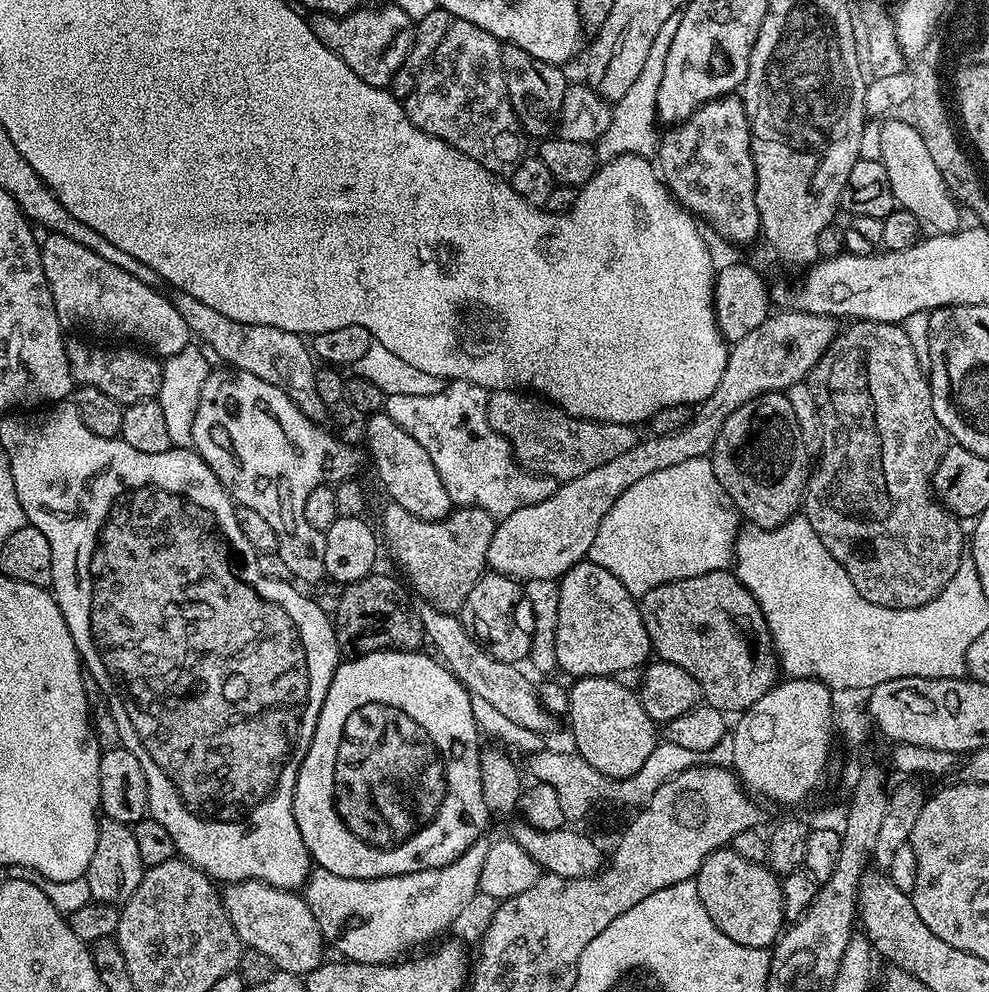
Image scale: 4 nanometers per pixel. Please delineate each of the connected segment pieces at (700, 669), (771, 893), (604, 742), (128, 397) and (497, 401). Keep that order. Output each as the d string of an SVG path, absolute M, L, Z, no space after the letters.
M731 571L707 572L654 586L654 590L639 597L638 603L652 652L659 659L682 666L686 674L691 674L694 682L698 682L703 703L725 714L739 714L776 687L781 671L772 646L772 635L768 633L758 602Z
M725 846L716 849L702 862L700 871L696 873L694 879L698 898L702 898L702 906L706 914L710 914L714 926L718 926L718 930L722 930L726 938L738 942L738 946L766 949L771 949L780 939L786 924L784 898L780 889L780 880L771 868L750 862L742 858L742 854L738 854L731 846Z
M582 676L571 685L568 694L568 715L566 723L572 727L572 740L575 751L580 754L594 768L609 776L610 779L630 778L646 763L646 758L658 743L658 725L656 721L646 714L639 695L632 692L624 684L619 684L619 679L611 676Z
M69 339L67 345L72 379L77 385L94 386L94 390L102 390L102 394L110 394L110 398L125 406L139 400L159 397L162 386L162 364L155 355L136 346L103 348L100 344L87 344L84 340Z
M520 390L492 392L488 398L488 421L502 438L508 440L516 459L539 476L567 482L614 458L626 454L638 442L637 429L631 424L602 424L599 420L579 420L561 408Z

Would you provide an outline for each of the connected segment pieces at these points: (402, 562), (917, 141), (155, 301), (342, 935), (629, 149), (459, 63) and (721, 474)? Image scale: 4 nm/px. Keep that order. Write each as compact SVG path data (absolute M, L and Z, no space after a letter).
M388 502L385 505L384 513L380 516L379 531L382 533L383 543L385 540L392 547L392 556L396 559L397 566L404 571L403 579L410 585L411 591L417 597L420 595L424 602L437 608L439 612L459 613L460 607L466 602L466 594L474 590L474 582L478 582L478 578L483 576L488 568L490 540L494 538L497 521L481 508L457 507L441 520L423 520L410 514L410 510L402 510L402 506L397 504Z
M885 119L884 129L879 129L881 152L878 159L886 166L886 174L890 174L890 188L894 190L897 205L910 210L910 214L920 219L921 225L928 227L929 224L933 233L960 231L961 205L942 178L942 170L934 166L934 158L930 158L926 142L922 142L922 134L918 134L916 125L907 119L892 119Z
M57 232L51 233L40 246L40 257L61 324L71 326L75 320L81 320L100 332L125 336L128 339L125 341L149 344L144 346L160 358L173 356L178 354L178 350L189 347L186 318L178 314L171 299L163 296L165 293L161 289L138 282L138 278L126 274L126 270L118 270L118 266L106 262L106 258L94 254L94 250L86 250L86 246L80 246Z
M481 838L454 862L410 874L373 880L342 878L330 870L313 867L302 889L325 941L354 964L387 964L403 957L407 948L424 944L450 927L464 907L480 892L480 875L489 841Z
M675 15L666 18L666 22L662 22L662 30L658 30L658 35L654 37L654 42L650 46L650 55L642 65L642 71L638 74L638 78L630 85L630 90L626 90L626 94L622 94L622 98L615 101L609 128L595 145L596 155L601 161L607 162L616 156L652 158L657 155L657 141L655 139L648 140L648 131L654 126L657 127L658 124L656 118L658 86L662 82L662 74L666 66L666 53L670 50L670 42L674 38L674 30L678 30L679 21L679 15Z
M453 19L450 30L446 30L446 38L442 38L426 70L422 70L422 78L418 78L414 94L406 97L402 103L410 122L414 122L418 130L434 138L442 138L442 142L454 146L454 150L462 150L462 154L474 158L495 176L511 178L521 160L525 159L525 137L506 90L501 41L496 40L494 34L482 30L482 26L474 26L474 22Z
M767 392L755 396L746 402L746 406L738 406L738 410L726 418L726 426L722 426L718 442L714 442L710 459L718 482L722 482L726 494L730 494L736 503L736 511L755 527L777 528L801 511L810 475L810 457L802 444L802 433L798 430L793 407L784 392Z

